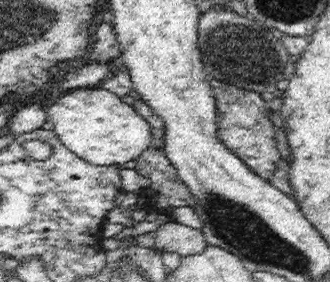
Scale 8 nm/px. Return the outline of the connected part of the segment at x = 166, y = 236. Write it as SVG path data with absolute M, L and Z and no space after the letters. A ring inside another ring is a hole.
M176 221L163 224L156 233L157 251L177 252L182 257L201 254L208 245L202 230L183 226Z

